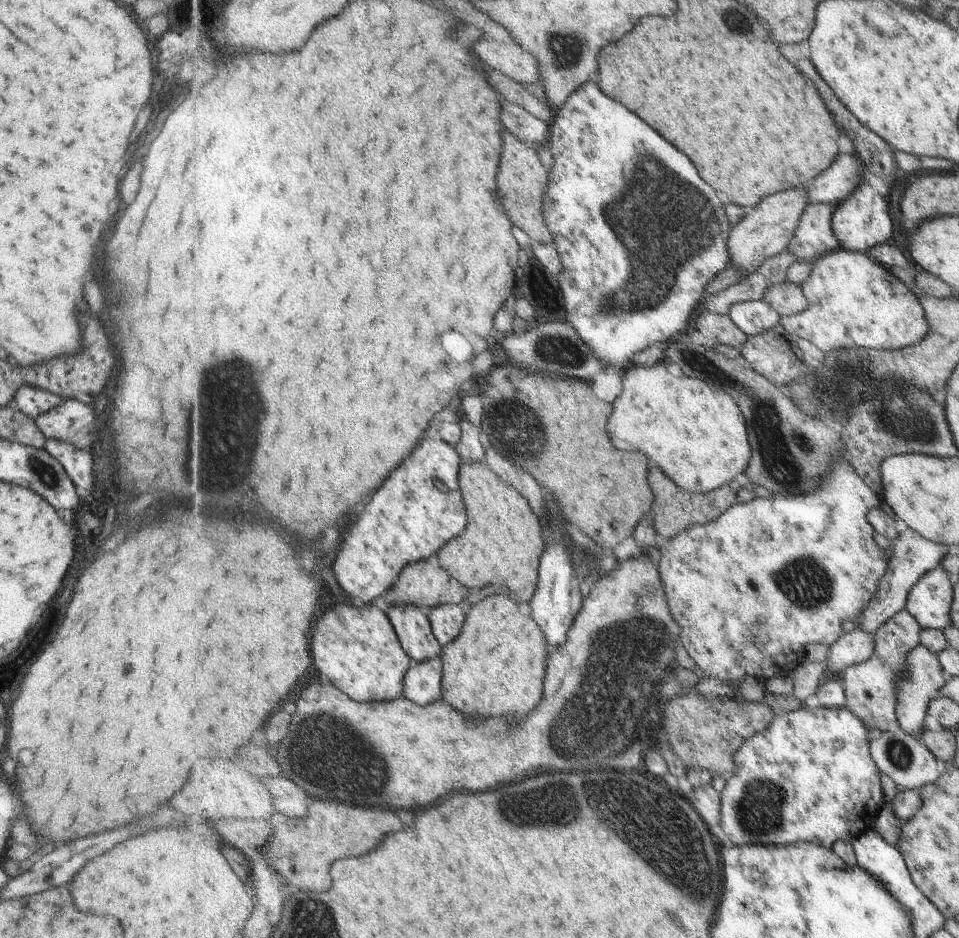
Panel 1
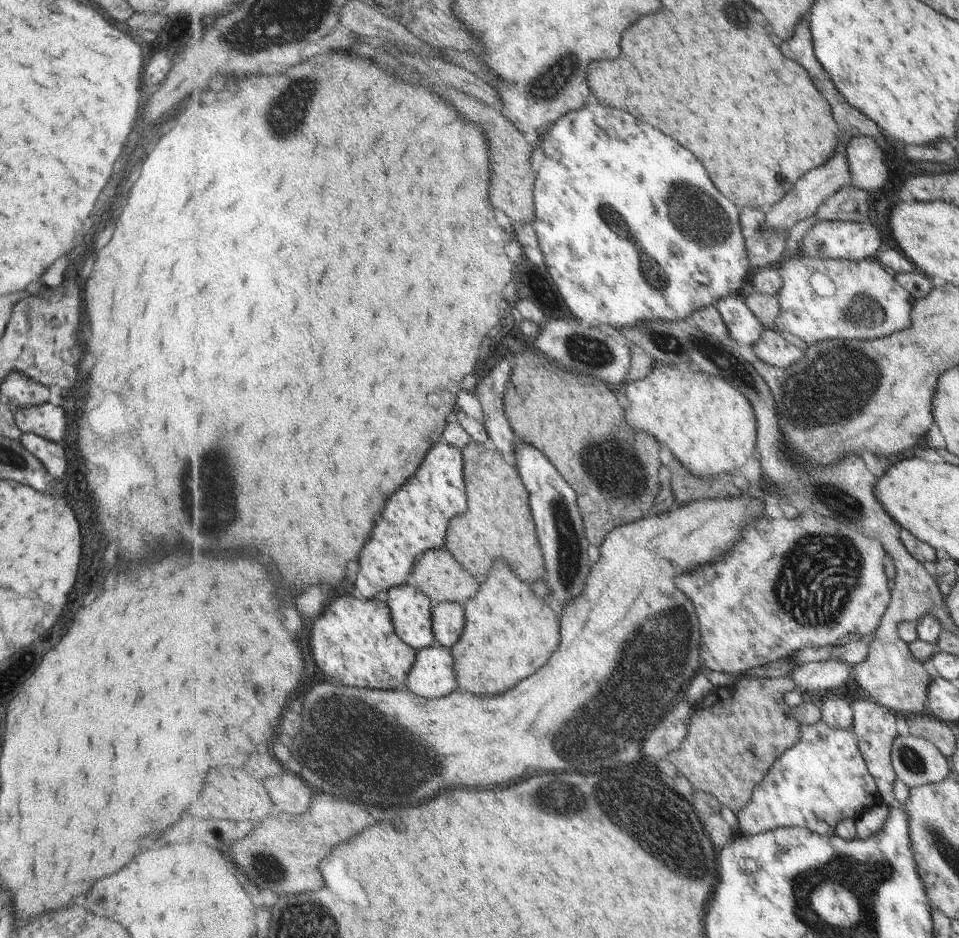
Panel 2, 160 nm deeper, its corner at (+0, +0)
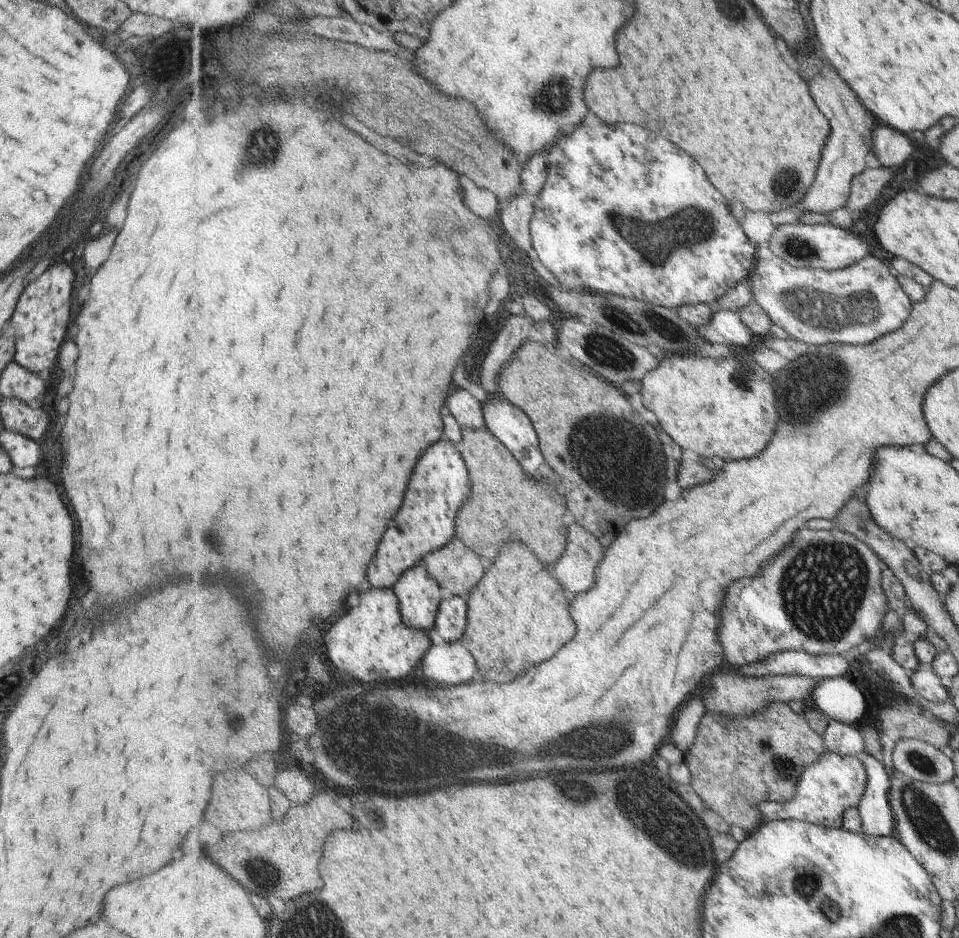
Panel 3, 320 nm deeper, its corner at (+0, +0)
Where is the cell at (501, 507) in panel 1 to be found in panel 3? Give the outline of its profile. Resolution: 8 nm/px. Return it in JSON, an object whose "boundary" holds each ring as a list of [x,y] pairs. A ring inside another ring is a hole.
{"boundary":[[[462,427],[461,432],[463,432],[463,440],[459,449],[462,450],[462,455],[470,469],[473,485],[471,504],[467,504],[463,512],[459,512],[456,536],[461,536],[473,550],[477,550],[481,556],[487,556],[491,560],[499,556],[499,552],[510,540],[523,541],[537,552],[537,556],[545,564],[555,566],[570,543],[571,509],[567,494],[561,496],[557,488],[547,479],[536,479],[527,473],[518,457],[488,427],[480,429]]]}

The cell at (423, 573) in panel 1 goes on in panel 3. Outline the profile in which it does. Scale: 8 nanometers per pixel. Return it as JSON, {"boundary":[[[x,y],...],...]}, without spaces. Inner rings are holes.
{"boundary":[[[457,536],[447,546],[427,555],[423,564],[430,575],[439,581],[446,596],[468,598],[485,576],[481,556]]]}

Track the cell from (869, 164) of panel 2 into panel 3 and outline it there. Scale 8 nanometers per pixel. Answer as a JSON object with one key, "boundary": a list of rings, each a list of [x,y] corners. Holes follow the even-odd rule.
{"boundary":[[[879,124],[874,130],[872,151],[875,153],[875,164],[884,167],[899,167],[909,158],[914,150],[914,144],[907,135],[892,129],[890,126]]]}

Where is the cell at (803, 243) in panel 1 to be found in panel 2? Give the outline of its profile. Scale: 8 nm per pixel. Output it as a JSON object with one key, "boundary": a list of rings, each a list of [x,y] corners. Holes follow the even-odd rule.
{"boundary":[[[849,186],[842,188],[837,195],[833,195],[826,203],[822,204],[816,216],[817,222],[821,221],[847,221],[862,223],[867,220],[867,198],[872,197],[871,192]]]}

